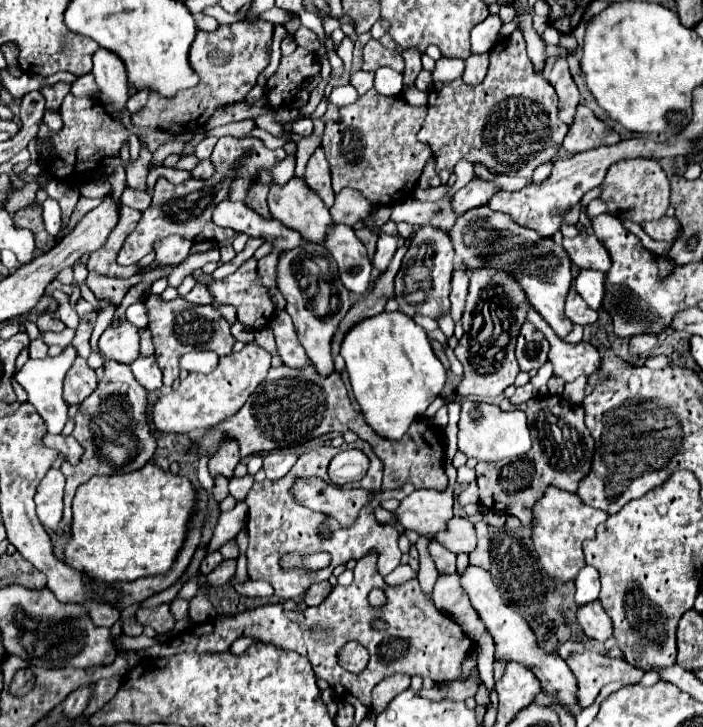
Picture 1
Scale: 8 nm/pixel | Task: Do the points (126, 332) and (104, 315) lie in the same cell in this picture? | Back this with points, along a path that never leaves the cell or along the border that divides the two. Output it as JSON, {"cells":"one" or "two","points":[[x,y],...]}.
{"cells":"two","points":[[93,353],[100,351],[99,340],[103,332],[114,323]]}

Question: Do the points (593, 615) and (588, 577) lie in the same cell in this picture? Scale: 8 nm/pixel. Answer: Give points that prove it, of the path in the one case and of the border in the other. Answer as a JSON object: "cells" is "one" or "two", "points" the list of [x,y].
{"cells":"two","points":[[575,608],[585,607],[585,604],[593,603],[595,600],[599,599]]}

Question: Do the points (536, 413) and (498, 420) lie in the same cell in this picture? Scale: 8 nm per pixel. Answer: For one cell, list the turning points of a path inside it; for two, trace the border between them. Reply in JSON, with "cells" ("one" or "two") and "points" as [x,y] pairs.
{"cells":"two","points":[[523,456],[527,455],[532,448],[527,415],[519,409],[512,409],[511,411],[501,410],[499,405]]}

